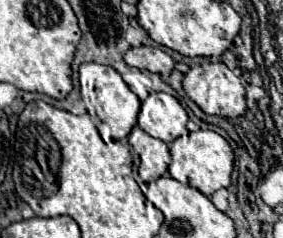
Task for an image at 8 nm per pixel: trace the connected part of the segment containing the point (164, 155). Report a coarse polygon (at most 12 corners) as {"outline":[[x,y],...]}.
{"outline":[[133,127],[129,143],[141,157],[139,175],[167,175],[171,155],[163,141]]}

